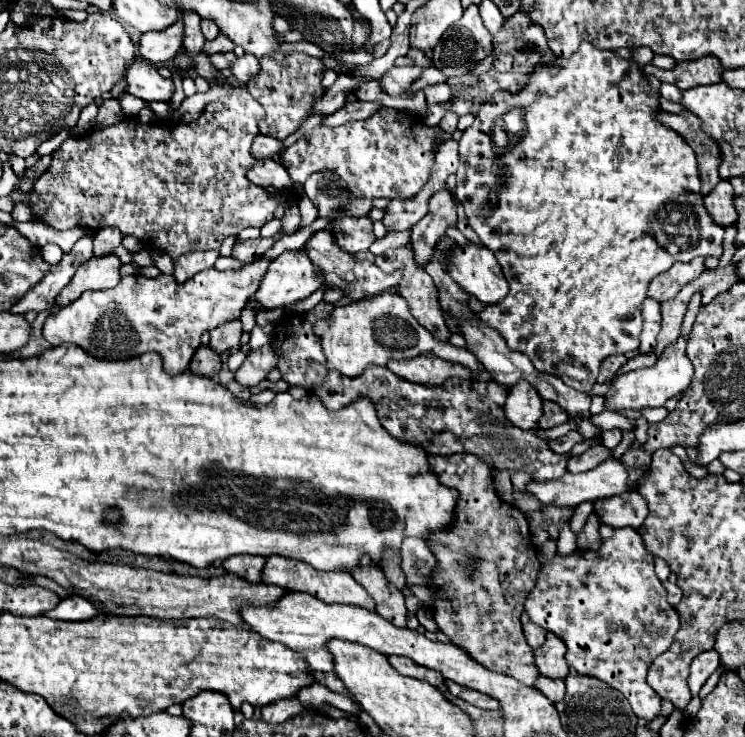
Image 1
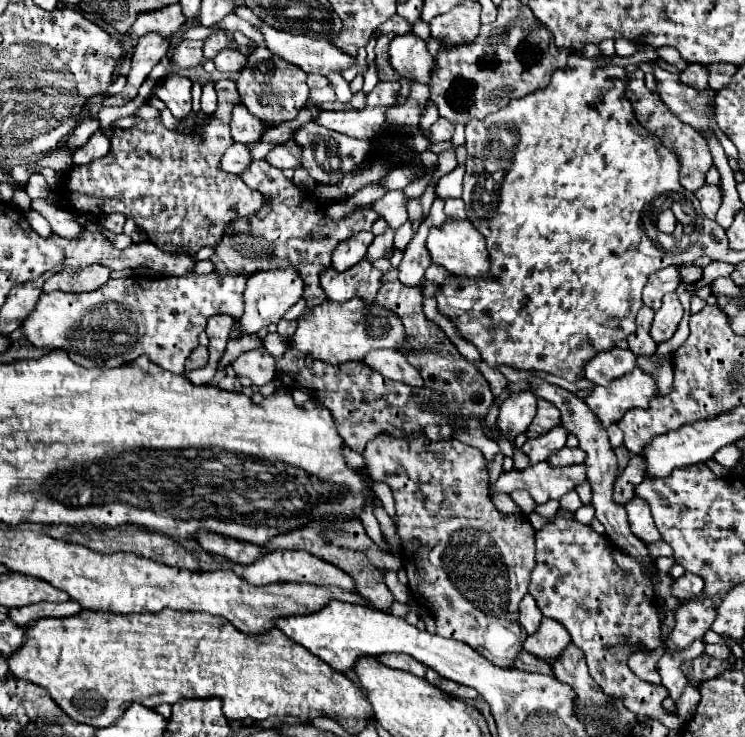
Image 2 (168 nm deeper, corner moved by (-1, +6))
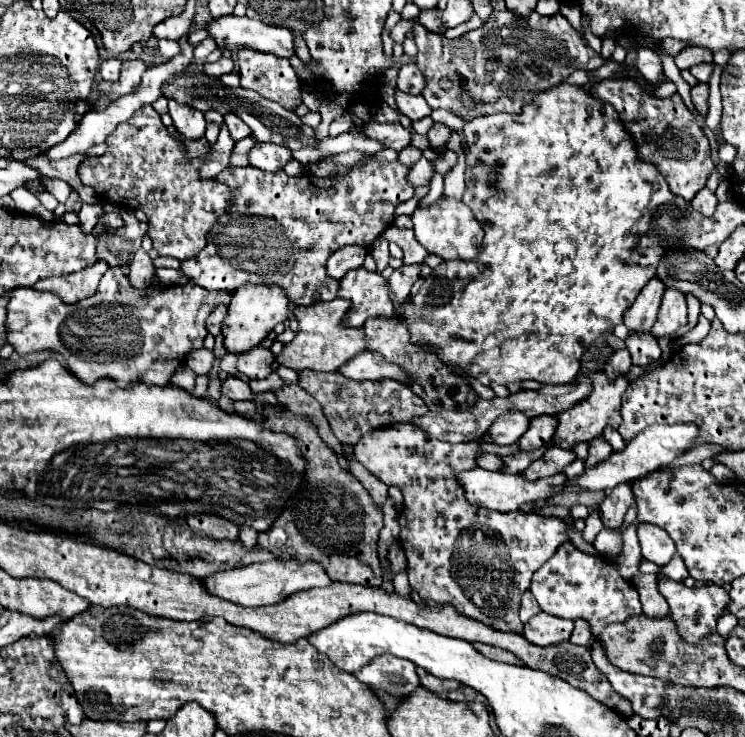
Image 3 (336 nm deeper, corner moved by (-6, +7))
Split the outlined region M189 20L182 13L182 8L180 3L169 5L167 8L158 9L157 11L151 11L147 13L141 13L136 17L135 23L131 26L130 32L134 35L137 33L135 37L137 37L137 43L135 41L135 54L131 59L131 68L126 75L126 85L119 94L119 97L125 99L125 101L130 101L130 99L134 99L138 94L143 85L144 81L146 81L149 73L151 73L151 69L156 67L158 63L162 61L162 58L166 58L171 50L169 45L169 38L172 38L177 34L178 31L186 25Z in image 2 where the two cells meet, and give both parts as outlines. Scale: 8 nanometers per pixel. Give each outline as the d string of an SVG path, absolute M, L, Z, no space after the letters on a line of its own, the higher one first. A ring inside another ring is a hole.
M180 3L169 5L167 8L141 13L136 17L130 32L135 37L145 36L148 33L157 33L164 38L172 38L186 25L189 20L182 13Z
M148 33L145 36L137 37L135 41L135 54L131 59L131 68L126 75L126 85L119 94L119 97L130 101L134 99L138 94L146 81L151 69L156 67L158 63L162 61L162 58L166 58L171 50L168 38L159 36L157 33Z

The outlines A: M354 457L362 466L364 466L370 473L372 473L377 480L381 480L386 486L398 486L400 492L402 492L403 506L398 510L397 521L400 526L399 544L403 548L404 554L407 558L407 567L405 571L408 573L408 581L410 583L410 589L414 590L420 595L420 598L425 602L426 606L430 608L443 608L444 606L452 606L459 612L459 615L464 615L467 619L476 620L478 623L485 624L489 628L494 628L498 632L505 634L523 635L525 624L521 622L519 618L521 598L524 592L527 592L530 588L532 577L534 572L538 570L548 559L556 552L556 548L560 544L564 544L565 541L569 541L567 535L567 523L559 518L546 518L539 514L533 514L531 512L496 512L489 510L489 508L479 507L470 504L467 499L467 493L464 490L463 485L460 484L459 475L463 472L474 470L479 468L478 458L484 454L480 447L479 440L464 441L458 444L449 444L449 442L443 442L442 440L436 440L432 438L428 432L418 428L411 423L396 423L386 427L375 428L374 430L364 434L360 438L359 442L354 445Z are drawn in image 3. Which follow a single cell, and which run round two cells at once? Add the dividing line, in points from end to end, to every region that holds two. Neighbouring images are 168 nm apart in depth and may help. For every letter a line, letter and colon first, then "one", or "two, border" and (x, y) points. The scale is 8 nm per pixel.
A: one

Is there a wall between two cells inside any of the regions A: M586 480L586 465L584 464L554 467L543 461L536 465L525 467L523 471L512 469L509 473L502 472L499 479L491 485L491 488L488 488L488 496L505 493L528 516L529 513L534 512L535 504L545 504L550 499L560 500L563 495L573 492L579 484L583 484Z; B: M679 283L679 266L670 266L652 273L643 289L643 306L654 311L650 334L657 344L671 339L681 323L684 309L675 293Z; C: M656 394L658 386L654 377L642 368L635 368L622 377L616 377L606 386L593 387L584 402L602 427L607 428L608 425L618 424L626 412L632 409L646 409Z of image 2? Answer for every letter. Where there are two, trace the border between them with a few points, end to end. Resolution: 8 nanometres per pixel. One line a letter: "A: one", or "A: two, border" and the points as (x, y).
A: two, border (510, 496), (517, 489), (523, 490), (536, 503)
B: two, border (674, 292), (668, 292), (661, 299), (659, 308), (654, 312)
C: one

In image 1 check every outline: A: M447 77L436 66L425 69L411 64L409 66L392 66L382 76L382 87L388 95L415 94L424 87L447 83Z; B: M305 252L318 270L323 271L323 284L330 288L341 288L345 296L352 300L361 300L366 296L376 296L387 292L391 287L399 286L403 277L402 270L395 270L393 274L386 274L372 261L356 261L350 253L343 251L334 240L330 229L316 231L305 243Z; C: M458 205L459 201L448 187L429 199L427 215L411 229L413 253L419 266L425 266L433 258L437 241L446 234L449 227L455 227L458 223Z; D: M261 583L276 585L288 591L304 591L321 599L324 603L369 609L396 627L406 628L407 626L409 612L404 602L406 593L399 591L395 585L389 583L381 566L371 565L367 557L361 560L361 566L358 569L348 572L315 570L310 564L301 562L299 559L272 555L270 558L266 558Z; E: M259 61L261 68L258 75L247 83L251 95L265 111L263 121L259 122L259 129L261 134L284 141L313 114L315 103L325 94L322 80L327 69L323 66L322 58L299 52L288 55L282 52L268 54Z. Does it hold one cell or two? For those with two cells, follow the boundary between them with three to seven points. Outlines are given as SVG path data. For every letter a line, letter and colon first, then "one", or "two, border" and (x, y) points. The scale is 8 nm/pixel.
A: two, border (423, 69), (405, 91), (406, 94)
B: one
C: one
D: two, border (350, 572), (353, 578), (374, 601), (375, 612)
E: one

